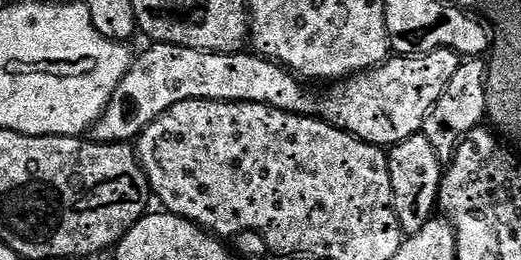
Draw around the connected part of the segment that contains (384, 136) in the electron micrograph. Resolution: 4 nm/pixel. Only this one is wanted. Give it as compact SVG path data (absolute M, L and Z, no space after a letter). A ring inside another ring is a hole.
M151 43L146 47L148 49L140 57L138 54L134 58L131 70L116 87L115 94L111 96L107 110L97 119L97 123L93 127L94 140L105 145L134 142L143 129L149 127L149 123L156 121L165 111L169 111L169 107L173 107L177 103L186 101L248 101L249 103L268 105L286 113L302 113L304 117L320 117L337 129L347 130L365 143L390 147L422 134L423 120L431 114L432 107L437 103L437 99L441 99L445 87L449 87L449 79L453 79L453 75L457 75L457 67L461 64L460 54L454 53L452 49L438 49L416 57L391 55L379 68L366 73L356 73L355 76L346 78L342 83L328 88L331 90L323 98L319 98L317 94L310 93L306 89L308 86L290 69L286 69L278 61L269 61L251 51L203 53L200 49L158 43Z

